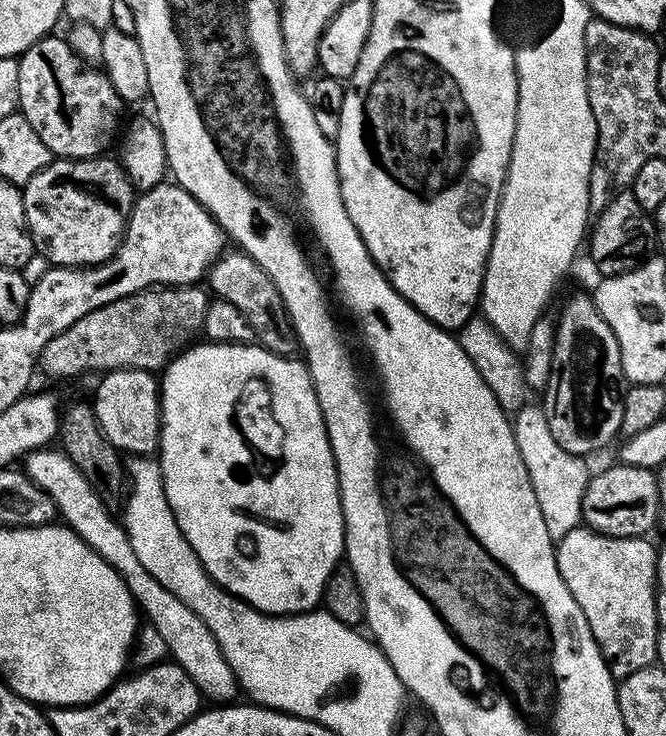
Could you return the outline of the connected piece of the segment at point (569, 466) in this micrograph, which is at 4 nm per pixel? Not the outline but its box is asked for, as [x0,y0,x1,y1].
[512,402,590,541]

